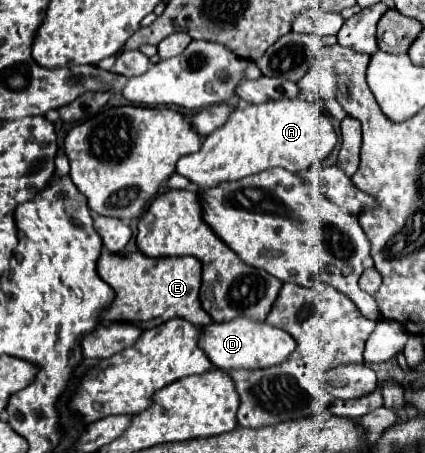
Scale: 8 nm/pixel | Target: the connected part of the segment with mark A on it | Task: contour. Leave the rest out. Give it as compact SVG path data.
M278 99L260 105L246 105L244 109L236 107L222 127L204 137L198 153L178 159L176 173L190 179L198 187L214 187L224 181L238 181L270 167L282 167L286 171L300 173L328 157L334 145L336 133L320 103Z

